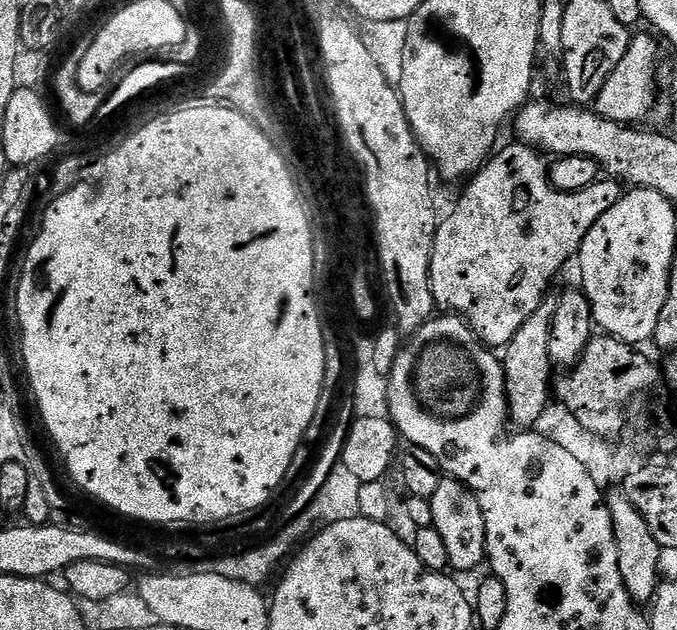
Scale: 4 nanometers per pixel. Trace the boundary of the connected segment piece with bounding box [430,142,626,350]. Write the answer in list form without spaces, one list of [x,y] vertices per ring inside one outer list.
[[[515,142],[504,149],[501,147],[489,157],[488,163],[484,165],[477,173],[475,173],[462,198],[455,206],[454,210],[444,219],[439,221],[436,228],[434,246],[431,252],[430,278],[431,292],[434,294],[437,305],[445,313],[459,314],[468,321],[475,332],[476,337],[493,350],[507,349],[509,342],[514,338],[514,334],[518,334],[518,330],[522,330],[522,325],[526,323],[526,318],[530,318],[530,314],[534,314],[534,310],[538,310],[538,306],[545,300],[550,282],[555,278],[556,274],[565,266],[566,262],[579,253],[585,236],[593,228],[598,218],[602,218],[602,214],[606,214],[606,210],[610,210],[610,206],[614,206],[614,202],[618,202],[624,197],[626,191],[625,185],[615,178],[598,178],[590,186],[586,186],[582,190],[576,192],[562,192],[553,187],[549,178],[547,163],[531,145],[522,142]]]

